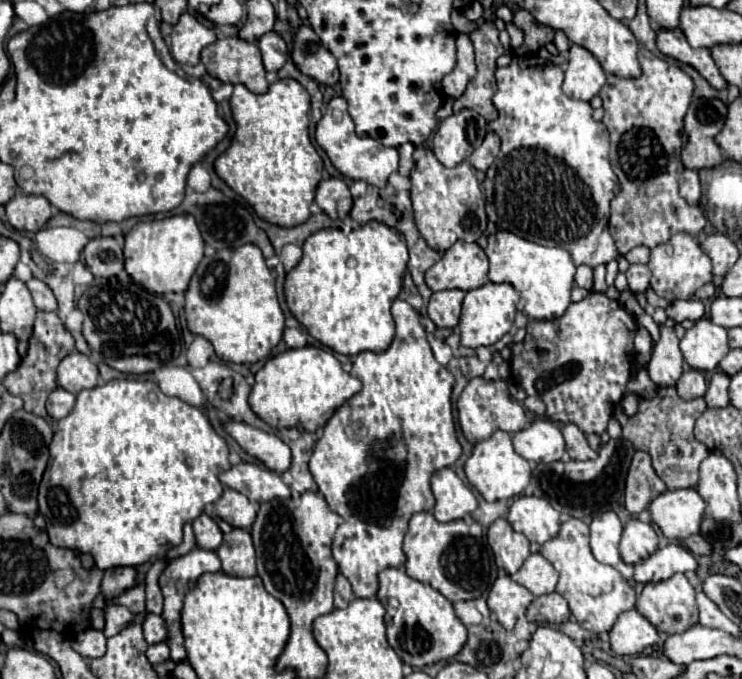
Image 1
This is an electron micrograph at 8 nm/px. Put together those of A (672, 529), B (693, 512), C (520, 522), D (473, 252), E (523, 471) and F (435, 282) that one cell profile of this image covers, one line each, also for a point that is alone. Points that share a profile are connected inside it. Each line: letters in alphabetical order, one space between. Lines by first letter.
A B
C
D F
E

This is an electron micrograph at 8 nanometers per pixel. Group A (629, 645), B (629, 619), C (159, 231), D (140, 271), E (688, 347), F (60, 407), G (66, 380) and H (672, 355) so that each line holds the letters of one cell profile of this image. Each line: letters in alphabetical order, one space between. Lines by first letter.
A B
C D
E
F
G
H

